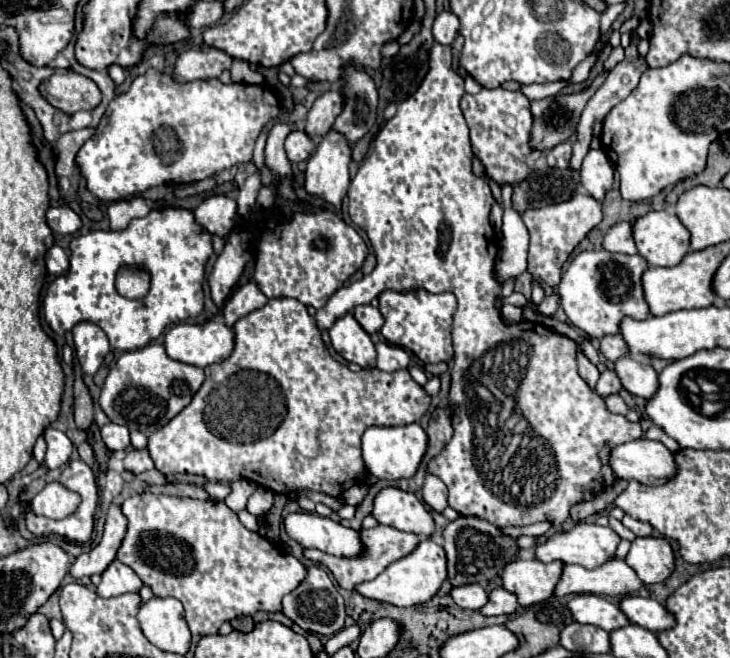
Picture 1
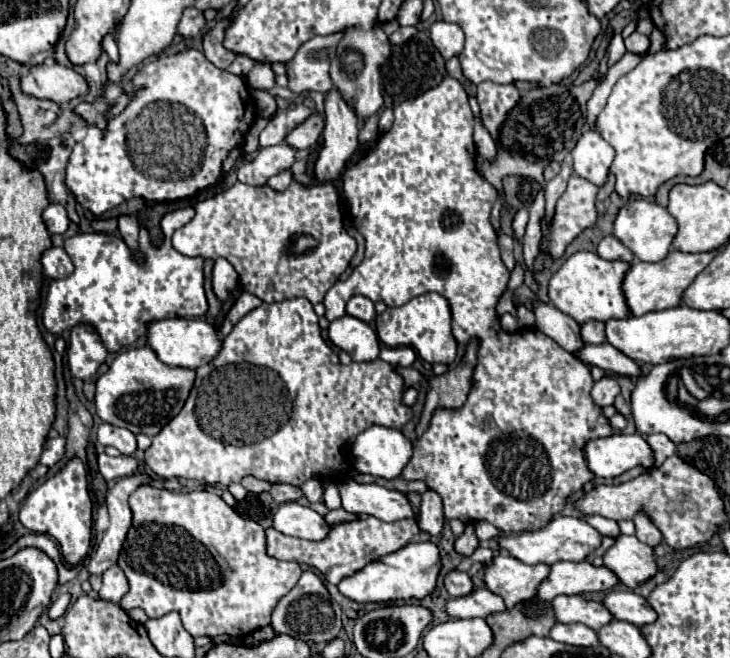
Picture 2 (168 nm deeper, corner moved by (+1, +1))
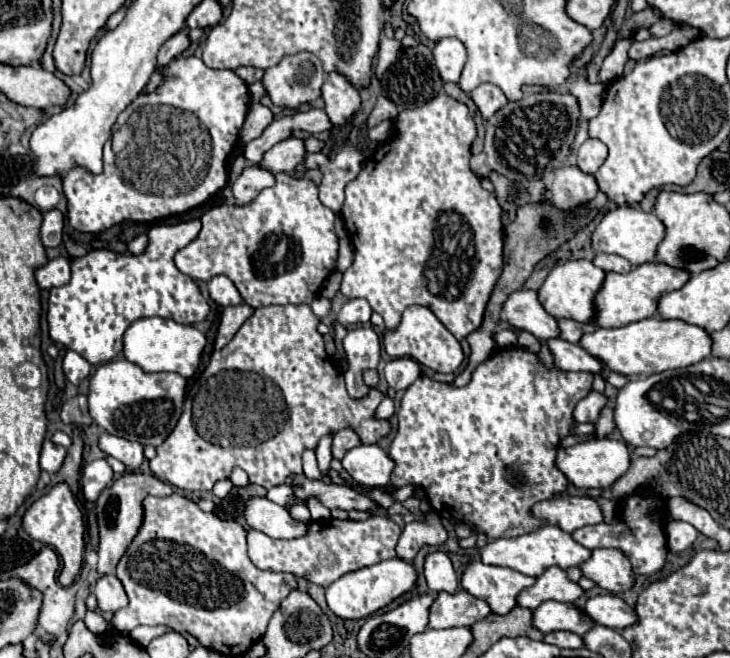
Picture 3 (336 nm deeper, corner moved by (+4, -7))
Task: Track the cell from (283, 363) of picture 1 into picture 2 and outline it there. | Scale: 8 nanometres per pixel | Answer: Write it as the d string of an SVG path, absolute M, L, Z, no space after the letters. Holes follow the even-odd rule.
M293 298L293 300L281 300L281 302L271 302L271 304L261 304L259 308L251 310L245 318L241 318L229 336L223 338L221 342L221 352L205 366L199 366L197 370L195 384L191 388L191 394L183 406L183 410L157 434L153 436L151 448L145 450L145 464L159 476L159 478L191 478L201 484L221 484L229 486L231 482L241 482L243 476L255 476L259 480L265 480L269 484L293 484L293 486L303 486L311 476L325 476L331 478L333 482L343 482L349 474L349 462L345 460L347 444L353 444L357 434L371 426L387 426L387 428L403 428L411 418L413 412L409 406L401 404L401 392L403 392L403 378L391 368L391 364L383 360L373 360L367 364L357 364L351 362L349 366L339 364L337 354L327 346L327 342L321 336L321 328L317 324L317 314L313 310L313 304L307 298Z

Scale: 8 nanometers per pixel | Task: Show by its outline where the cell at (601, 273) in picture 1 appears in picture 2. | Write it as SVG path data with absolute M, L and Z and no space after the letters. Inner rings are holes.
M575 252L569 256L563 266L549 280L549 300L555 308L577 320L579 324L587 320L607 322L611 318L627 318L629 308L621 292L621 282L629 264L625 262L607 262L595 252Z

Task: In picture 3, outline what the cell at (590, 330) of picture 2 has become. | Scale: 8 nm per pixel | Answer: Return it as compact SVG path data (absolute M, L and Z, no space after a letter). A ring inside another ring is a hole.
M558 320L558 324L560 324L560 338L568 340L572 344L578 344L582 334L594 330L592 324L580 324L580 322L574 322L574 320Z

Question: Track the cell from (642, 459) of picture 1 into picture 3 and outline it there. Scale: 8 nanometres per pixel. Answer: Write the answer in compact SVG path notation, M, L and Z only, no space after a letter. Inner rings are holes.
M600 438L590 442L580 442L570 448L558 450L558 468L566 474L566 478L586 490L586 488L610 488L620 476L624 476L630 468L632 452L624 442L612 440L612 438Z

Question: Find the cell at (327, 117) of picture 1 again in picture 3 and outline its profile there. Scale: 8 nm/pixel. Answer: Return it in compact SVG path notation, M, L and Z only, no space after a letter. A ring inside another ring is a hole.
M292 136L288 140L278 142L270 152L266 152L260 166L268 168L274 174L278 174L278 172L292 172L304 160L304 156L306 156L304 140Z

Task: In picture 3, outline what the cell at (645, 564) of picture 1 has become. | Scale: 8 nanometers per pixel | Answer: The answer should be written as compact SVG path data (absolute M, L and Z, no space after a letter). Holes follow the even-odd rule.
M596 548L588 562L580 564L586 578L594 580L600 588L620 594L634 586L634 570L628 556L618 548Z

